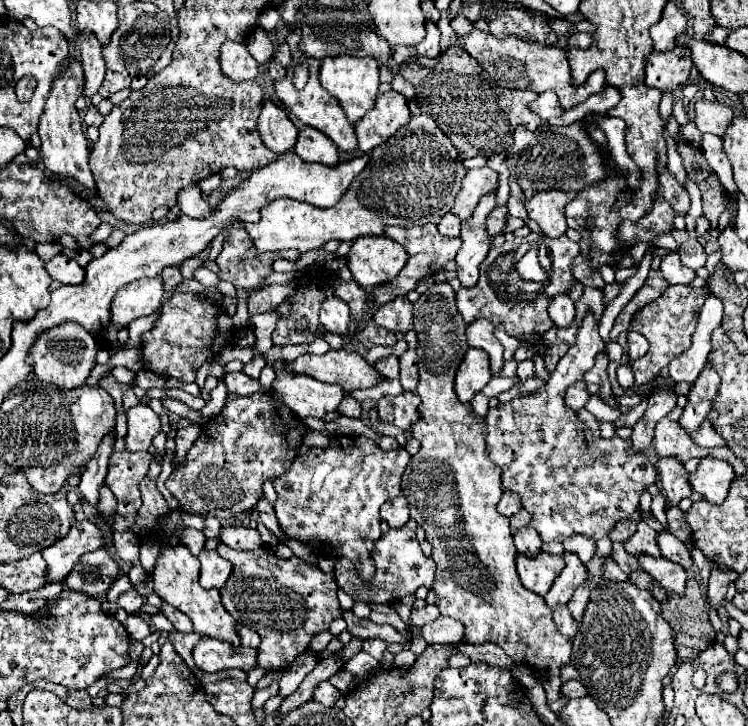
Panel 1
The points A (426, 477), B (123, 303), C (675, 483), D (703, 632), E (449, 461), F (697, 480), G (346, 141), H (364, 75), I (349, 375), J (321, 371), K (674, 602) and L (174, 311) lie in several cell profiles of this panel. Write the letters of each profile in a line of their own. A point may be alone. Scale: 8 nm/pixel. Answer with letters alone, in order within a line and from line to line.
A E
B
C
D K
F
G
H
I J
L

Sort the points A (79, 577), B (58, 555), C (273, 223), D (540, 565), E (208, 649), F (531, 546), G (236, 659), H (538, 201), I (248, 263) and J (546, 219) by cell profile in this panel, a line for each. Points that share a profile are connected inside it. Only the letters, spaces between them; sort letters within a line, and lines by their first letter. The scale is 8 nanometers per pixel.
A
B
C
D
E G
F
H J
I

